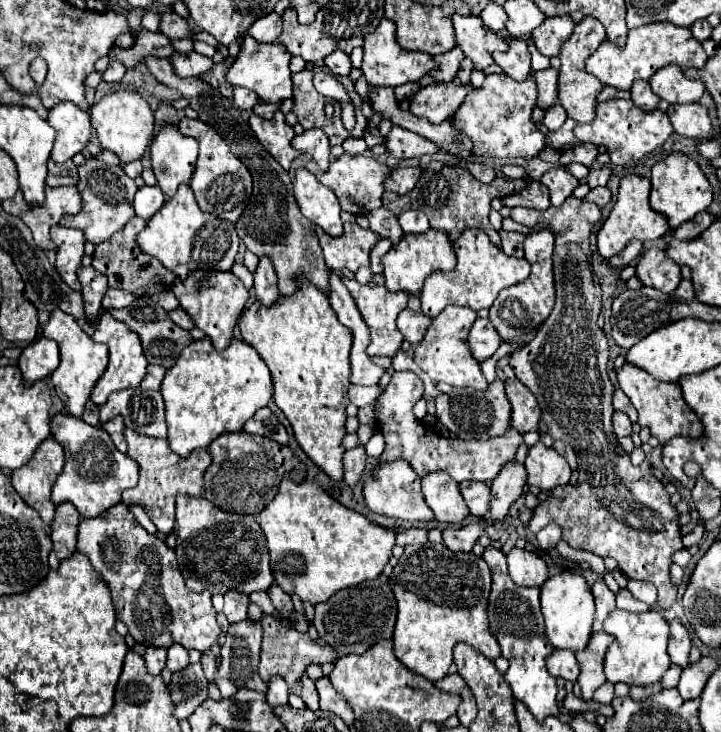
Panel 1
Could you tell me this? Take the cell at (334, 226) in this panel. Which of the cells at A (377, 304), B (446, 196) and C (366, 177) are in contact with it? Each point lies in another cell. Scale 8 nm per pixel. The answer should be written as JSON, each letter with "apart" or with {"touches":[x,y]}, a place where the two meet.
{"A":"apart","B":"apart","C":{"touches":[325,186]}}

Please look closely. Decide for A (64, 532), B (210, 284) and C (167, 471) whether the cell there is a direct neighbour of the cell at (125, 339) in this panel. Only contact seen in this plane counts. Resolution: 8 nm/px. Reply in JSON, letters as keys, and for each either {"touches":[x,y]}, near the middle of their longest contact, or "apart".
{"A":"apart","B":"apart","C":"apart"}

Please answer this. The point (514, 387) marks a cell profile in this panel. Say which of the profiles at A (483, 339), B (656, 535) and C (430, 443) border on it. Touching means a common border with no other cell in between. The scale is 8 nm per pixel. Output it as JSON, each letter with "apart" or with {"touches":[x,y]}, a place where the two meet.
{"A":"apart","B":{"touches":[535,398]},"C":{"touches":[516,429]}}

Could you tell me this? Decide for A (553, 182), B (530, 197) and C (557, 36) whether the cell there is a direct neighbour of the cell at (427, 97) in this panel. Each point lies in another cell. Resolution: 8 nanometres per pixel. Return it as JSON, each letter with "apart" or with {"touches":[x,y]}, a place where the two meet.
{"A":"apart","B":"apart","C":"apart"}

